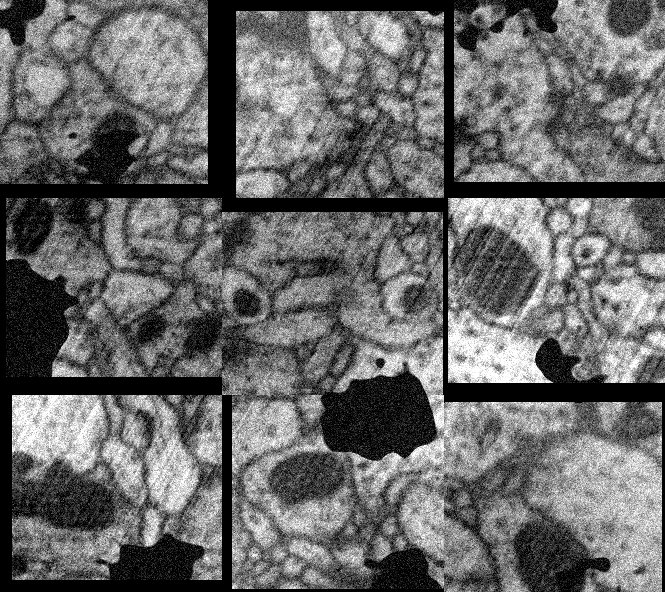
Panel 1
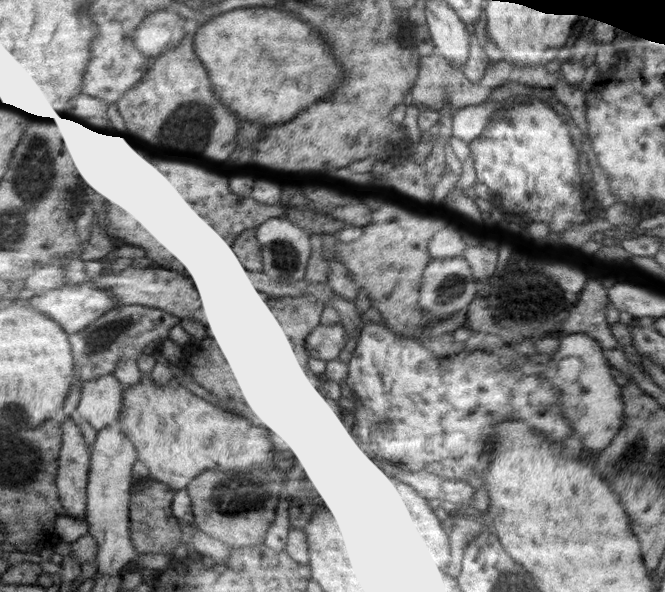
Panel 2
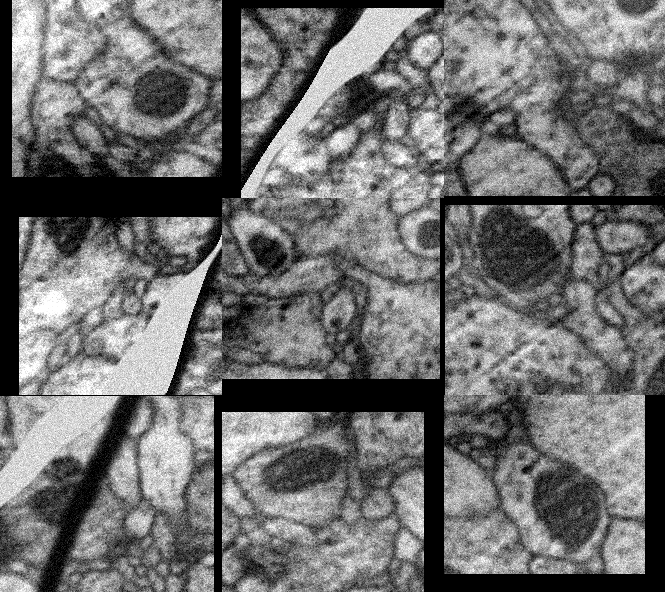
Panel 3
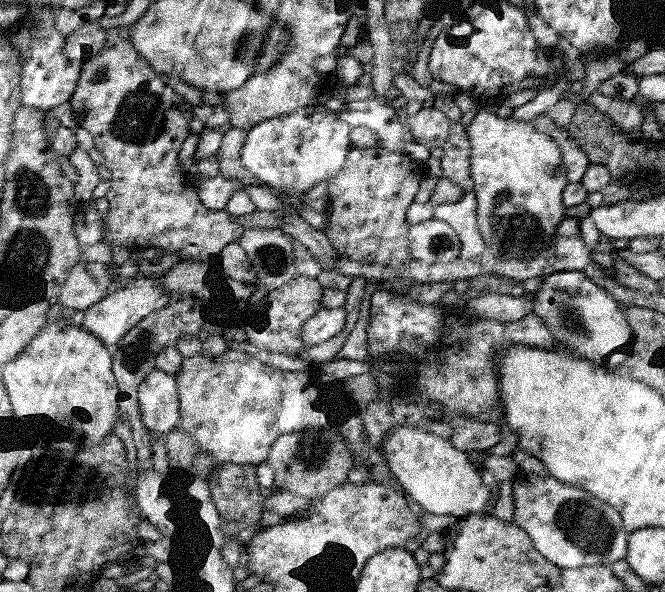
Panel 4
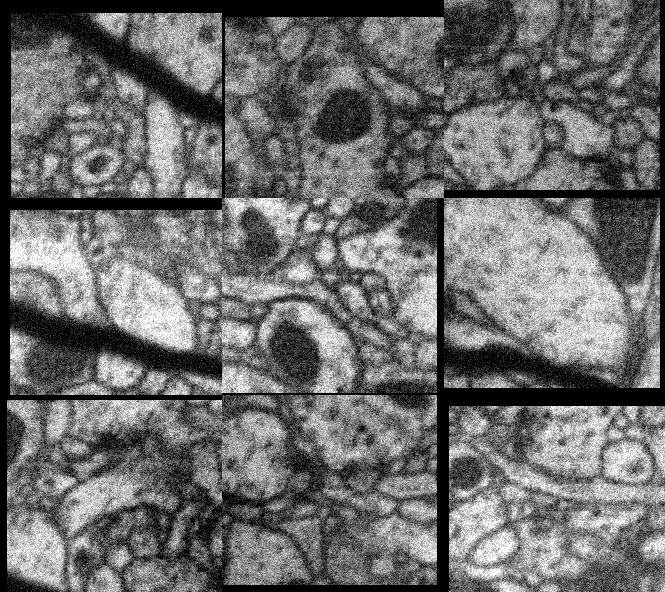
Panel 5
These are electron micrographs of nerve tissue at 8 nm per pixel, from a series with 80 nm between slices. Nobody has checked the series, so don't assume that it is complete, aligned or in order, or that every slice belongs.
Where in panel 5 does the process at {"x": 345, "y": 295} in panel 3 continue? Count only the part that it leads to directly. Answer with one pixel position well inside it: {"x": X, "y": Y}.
{"x": 501, "y": 545}

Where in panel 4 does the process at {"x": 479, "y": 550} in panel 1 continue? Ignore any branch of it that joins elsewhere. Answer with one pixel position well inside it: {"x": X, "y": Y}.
{"x": 434, "y": 473}

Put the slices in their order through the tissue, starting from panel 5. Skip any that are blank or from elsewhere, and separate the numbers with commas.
5, 4, 2, 3, 1

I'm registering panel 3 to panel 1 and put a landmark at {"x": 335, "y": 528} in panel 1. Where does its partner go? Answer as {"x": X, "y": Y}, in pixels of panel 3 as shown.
{"x": 333, "y": 518}

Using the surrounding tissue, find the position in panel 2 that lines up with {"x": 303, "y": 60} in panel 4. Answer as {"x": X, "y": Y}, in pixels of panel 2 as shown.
{"x": 370, "y": 106}

